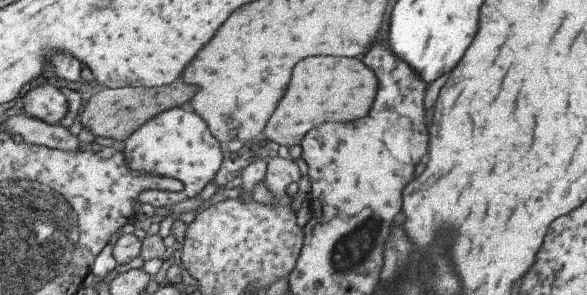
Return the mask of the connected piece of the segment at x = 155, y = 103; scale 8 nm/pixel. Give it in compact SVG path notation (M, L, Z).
M175 81L171 85L152 88L127 86L124 88L101 87L82 107L79 117L83 129L89 129L95 137L114 139L115 145L121 145L134 131L146 121L171 107L188 106L190 99L199 91L197 86Z

